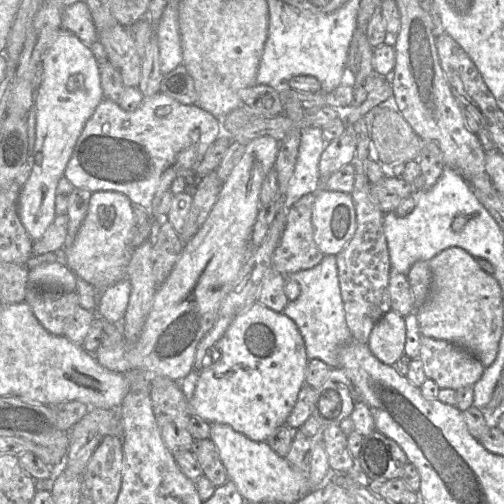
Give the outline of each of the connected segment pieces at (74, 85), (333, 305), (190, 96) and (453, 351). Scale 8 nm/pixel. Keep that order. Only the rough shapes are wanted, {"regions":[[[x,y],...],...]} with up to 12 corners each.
{"regions":[[[58,31],[35,94],[34,164],[18,198],[33,242],[86,122],[99,62]],[[336,255],[285,277],[301,293],[282,313],[308,359],[339,367],[354,340]],[[184,64],[164,76],[160,93],[197,105],[195,83]],[[421,337],[426,378],[440,389],[473,386],[485,367],[464,348]]]}

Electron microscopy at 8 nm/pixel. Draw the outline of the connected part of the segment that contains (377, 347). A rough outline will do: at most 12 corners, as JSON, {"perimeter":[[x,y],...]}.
{"perimeter":[[391,310],[368,347],[383,364],[405,355],[405,318]]}

